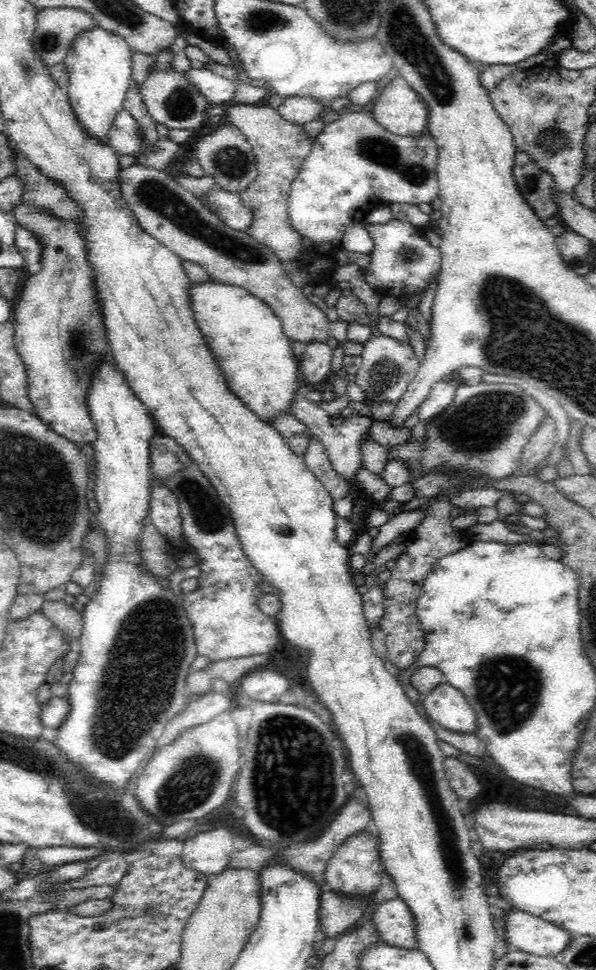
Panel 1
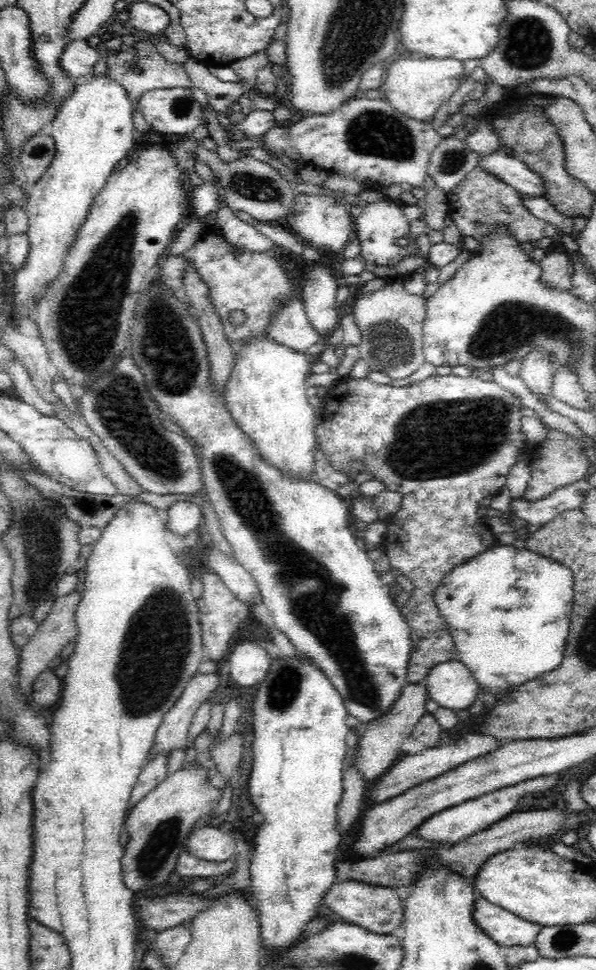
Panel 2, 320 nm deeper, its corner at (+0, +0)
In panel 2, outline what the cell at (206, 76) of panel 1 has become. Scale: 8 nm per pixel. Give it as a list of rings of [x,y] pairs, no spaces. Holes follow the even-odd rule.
[[[138,43],[135,48],[138,52],[133,52],[134,55],[144,54],[144,64],[134,68],[112,64],[107,67],[106,74],[107,78],[126,89],[131,101],[138,102],[144,92],[153,89],[192,88],[182,65],[168,63],[151,45]]]

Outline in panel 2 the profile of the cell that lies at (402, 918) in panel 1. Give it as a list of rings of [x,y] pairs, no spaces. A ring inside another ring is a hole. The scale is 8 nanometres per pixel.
[[[346,879],[333,883],[323,899],[323,905],[342,921],[356,924],[368,932],[378,934],[399,934],[403,922],[403,910],[398,894],[389,886],[366,884],[358,880]]]

